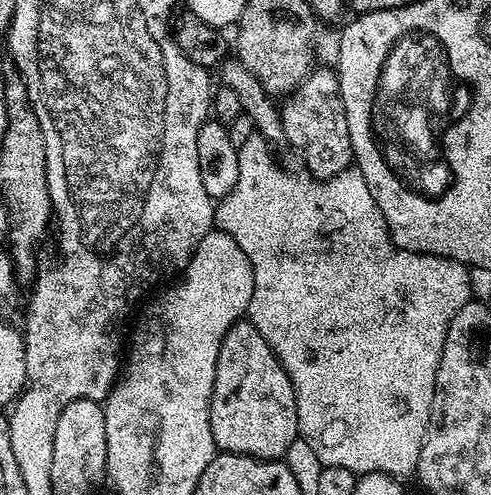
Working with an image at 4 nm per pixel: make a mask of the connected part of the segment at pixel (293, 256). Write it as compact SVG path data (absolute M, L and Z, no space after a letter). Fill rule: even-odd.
M251 133L243 143L237 144L239 155L239 177L232 191L220 199L214 209L214 221L217 230L228 233L244 249L254 274L254 292L248 312L248 321L268 341L268 345L276 353L280 365L288 373L292 381L292 389L296 393L296 417L298 433L301 439L312 447L320 462L327 467L344 465L344 469L352 469L361 477L372 471L382 471L386 475L403 477L415 470L420 457L422 442L430 424L432 401L436 389L436 373L440 365L440 357L444 349L444 341L448 329L458 319L460 309L471 302L470 275L471 268L455 259L445 259L443 255L428 255L421 251L406 251L394 244L390 228L386 226L384 217L378 211L376 201L372 201L372 193L368 193L368 184L357 169L342 171L330 179L317 180L309 174L293 175L285 171L274 160L271 144L262 135Z

